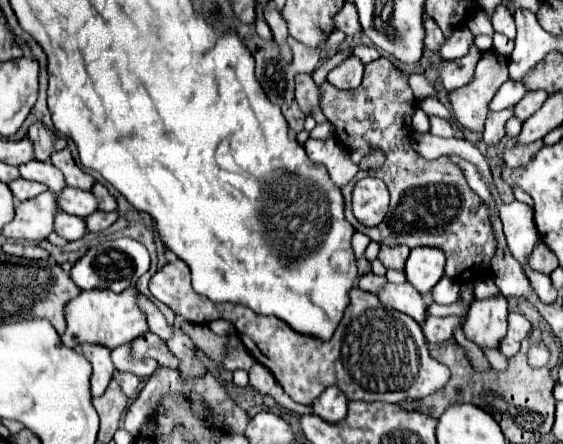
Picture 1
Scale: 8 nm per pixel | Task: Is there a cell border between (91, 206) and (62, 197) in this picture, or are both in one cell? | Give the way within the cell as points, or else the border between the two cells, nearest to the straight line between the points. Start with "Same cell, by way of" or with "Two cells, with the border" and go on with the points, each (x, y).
Same cell, by way of (77, 199)

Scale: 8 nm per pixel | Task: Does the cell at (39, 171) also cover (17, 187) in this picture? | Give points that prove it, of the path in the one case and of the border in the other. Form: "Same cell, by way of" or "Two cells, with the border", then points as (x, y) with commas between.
Two cells, with the border (20, 177), (23, 177), (25, 180), (40, 182), (41, 184), (47, 186), (48, 189)

